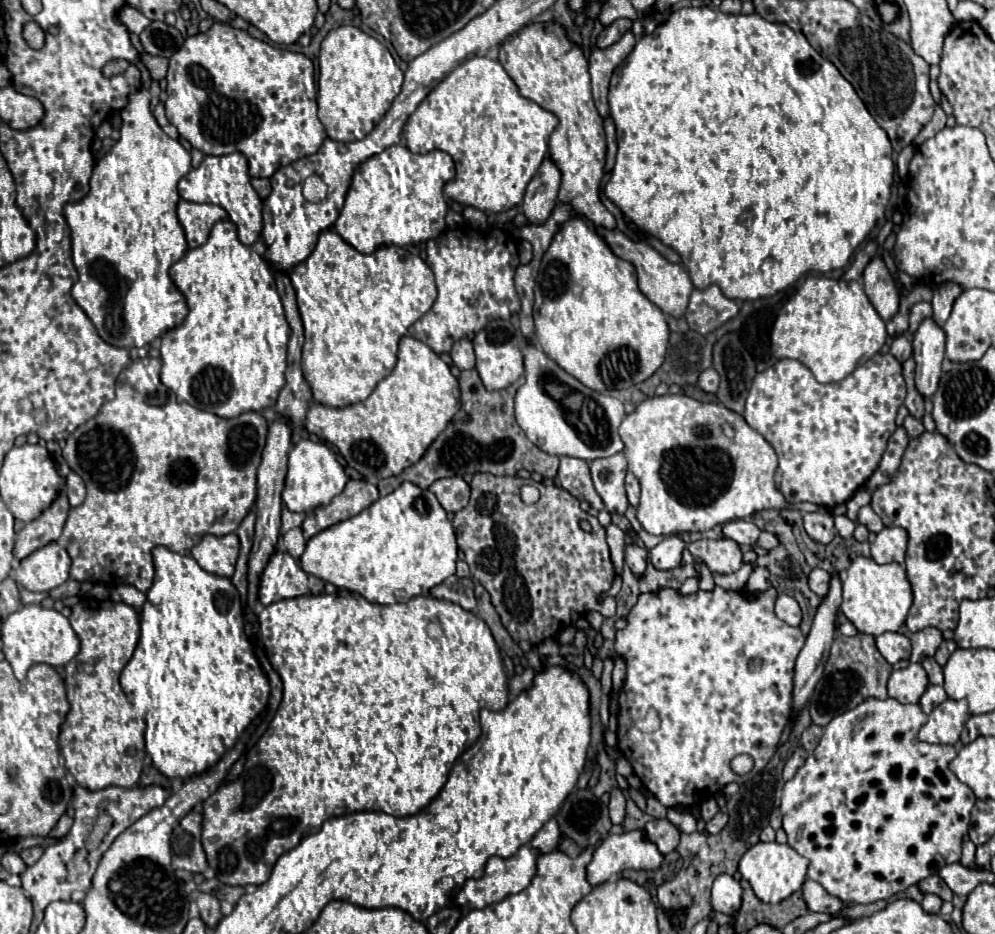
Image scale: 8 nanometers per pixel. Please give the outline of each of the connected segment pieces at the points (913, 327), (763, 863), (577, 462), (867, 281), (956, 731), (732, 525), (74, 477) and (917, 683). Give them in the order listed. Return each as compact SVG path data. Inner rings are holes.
M918 302L918 304L914 304L914 306L910 308L910 328L908 328L908 332L914 334L914 332L918 330L920 322L922 322L924 318L928 318L930 314L932 314L932 306L930 306L928 302Z
M758 842L752 846L740 860L740 874L746 878L754 890L754 894L768 904L776 904L786 900L790 894L798 892L806 880L806 870L808 870L808 860L800 856L796 850L792 850L788 844L778 844L778 842Z
M560 456L560 468L558 468L558 482L564 490L568 490L572 496L578 500L586 500L592 508L602 510L604 502L596 494L592 480L590 480L590 470L588 462L580 458L570 458L570 456Z
M874 256L864 270L864 290L872 306L876 306L876 312L882 316L882 320L890 320L898 312L900 296L880 256Z
M948 698L932 710L932 714L928 716L928 722L922 726L918 738L924 742L954 746L954 744L958 744L960 732L968 718L970 718L968 702Z
M732 520L732 522L724 524L724 536L732 538L740 546L744 546L744 544L756 544L756 540L760 536L760 530L750 520Z
M70 472L66 478L66 494L70 500L70 506L80 506L80 502L84 502L86 498L86 486L82 482L82 478L76 472Z
M910 664L908 668L894 670L888 680L888 696L898 702L918 702L928 686L928 676L922 664Z

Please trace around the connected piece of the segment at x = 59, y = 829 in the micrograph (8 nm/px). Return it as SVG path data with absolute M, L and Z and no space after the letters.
M60 818L52 828L52 832L48 834L48 838L62 838L64 834L68 834L70 826L72 826L72 818Z

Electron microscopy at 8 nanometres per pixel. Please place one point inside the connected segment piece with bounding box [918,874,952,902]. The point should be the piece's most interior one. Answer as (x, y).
(934, 884)

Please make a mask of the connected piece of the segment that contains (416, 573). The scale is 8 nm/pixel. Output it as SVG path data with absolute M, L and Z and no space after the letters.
M402 482L400 488L396 488L388 496L380 496L370 508L312 536L300 558L300 566L304 572L322 578L324 582L330 582L338 588L358 592L370 602L396 604L408 602L410 598L424 594L426 590L438 586L448 576L452 576L456 572L456 558L456 534L448 520L448 514L444 512L436 496L430 490L422 490L412 482Z

